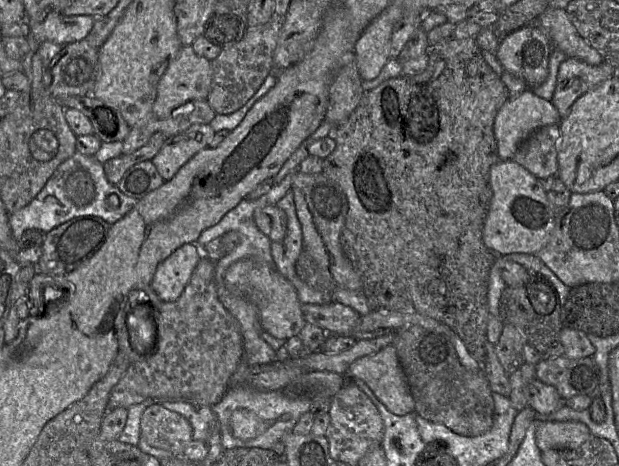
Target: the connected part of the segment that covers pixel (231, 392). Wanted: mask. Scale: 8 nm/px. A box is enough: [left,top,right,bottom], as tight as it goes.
[211,386,312,449]

